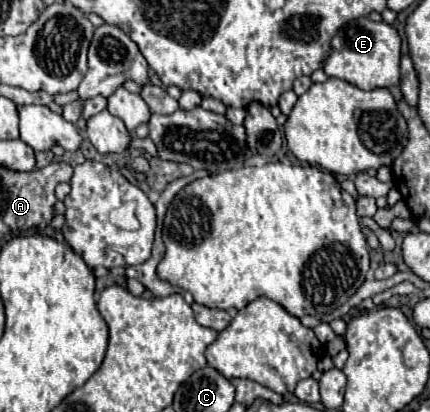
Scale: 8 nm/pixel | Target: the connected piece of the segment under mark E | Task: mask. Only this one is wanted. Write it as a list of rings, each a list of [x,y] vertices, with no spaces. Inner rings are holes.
[[[368,17],[354,19],[342,25],[336,35],[332,37],[332,51],[324,59],[324,71],[330,77],[344,79],[360,89],[376,89],[376,87],[390,87],[398,85],[400,81],[400,35],[398,31],[380,21],[374,23]]]

